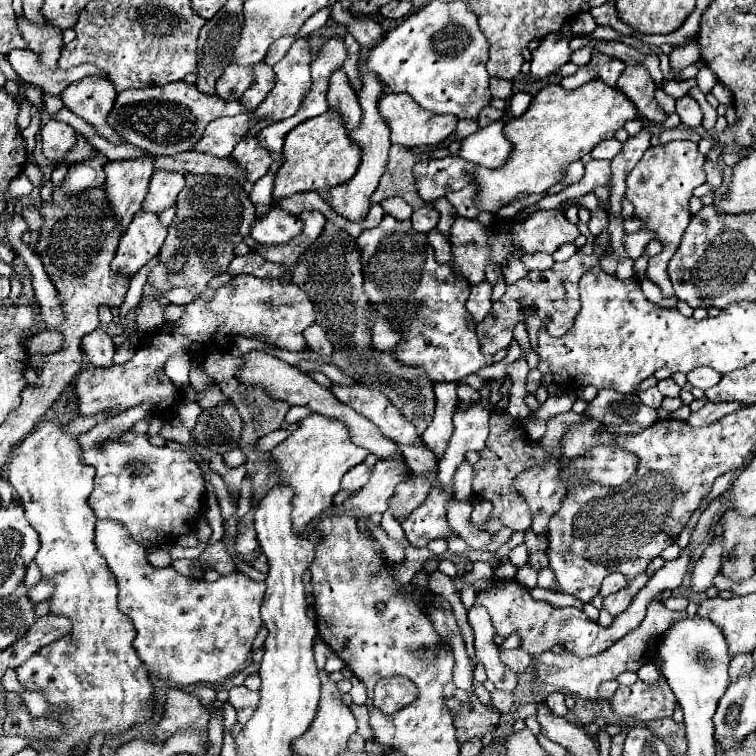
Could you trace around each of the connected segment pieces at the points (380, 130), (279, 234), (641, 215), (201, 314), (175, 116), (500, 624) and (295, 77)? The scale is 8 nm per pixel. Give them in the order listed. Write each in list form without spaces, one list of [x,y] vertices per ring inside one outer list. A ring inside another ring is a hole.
[[[363,72],[361,78],[363,78],[363,88],[359,90],[357,96],[359,96],[359,104],[363,108],[363,120],[361,120],[361,126],[357,130],[349,132],[351,140],[361,148],[361,164],[359,164],[355,176],[347,184],[335,186],[329,192],[329,196],[331,196],[329,198],[331,208],[339,216],[343,216],[347,220],[353,220],[353,222],[359,222],[359,220],[363,220],[367,216],[369,206],[371,206],[371,198],[369,196],[375,192],[375,188],[379,184],[379,178],[385,172],[387,152],[391,148],[391,142],[389,142],[389,126],[383,122],[383,118],[381,118],[381,114],[377,110],[377,102],[379,102],[381,92],[383,92],[383,82],[377,76],[367,74],[367,72]]]
[[[277,206],[269,210],[267,216],[257,218],[251,230],[251,238],[259,244],[283,244],[299,236],[303,224],[295,214],[289,214]]]
[[[679,140],[669,142],[667,146],[655,146],[649,148],[641,162],[629,172],[627,176],[627,190],[625,196],[635,206],[635,216],[645,224],[645,228],[655,230],[657,238],[663,242],[663,252],[649,258],[647,276],[663,290],[663,294],[673,296],[671,280],[667,276],[667,262],[675,254],[681,236],[691,220],[689,214],[689,198],[695,186],[701,186],[705,182],[705,156],[697,150],[697,144],[691,140]]]
[[[239,274],[225,286],[217,288],[215,294],[207,298],[195,298],[185,306],[183,316],[177,322],[165,324],[141,340],[135,356],[123,366],[111,368],[85,368],[77,380],[79,414],[95,416],[107,410],[125,412],[137,404],[149,404],[155,416],[169,414],[183,394],[165,376],[165,362],[173,356],[189,354],[193,358],[205,352],[225,352],[233,342],[233,336],[261,338],[269,346],[301,352],[307,348],[303,330],[315,322],[315,310],[309,296],[297,284],[281,284],[277,278],[257,278],[249,274]]]
[[[181,80],[143,90],[123,90],[109,114],[109,124],[125,138],[125,142],[139,146],[153,156],[177,154],[193,150],[211,120],[219,116],[235,116],[241,108],[245,108],[241,102],[225,102],[217,94],[203,94],[195,88],[195,84]]]
[[[685,552],[677,560],[665,562],[665,566],[661,570],[657,570],[651,576],[651,580],[645,584],[645,588],[635,596],[631,606],[623,614],[615,616],[611,628],[601,628],[597,622],[589,620],[583,610],[577,610],[577,608],[553,608],[547,602],[533,600],[533,596],[529,594],[529,588],[525,588],[517,580],[509,580],[509,578],[493,580],[493,586],[489,590],[477,592],[475,602],[487,608],[487,612],[491,616],[491,622],[493,622],[493,628],[495,628],[495,634],[503,636],[503,638],[507,638],[511,634],[517,634],[519,640],[521,640],[519,646],[527,654],[539,656],[541,652],[551,650],[555,644],[561,644],[565,650],[569,650],[569,652],[573,652],[573,654],[577,654],[581,658],[587,658],[587,656],[599,654],[601,650],[607,650],[611,644],[621,640],[625,634],[633,632],[641,624],[641,620],[645,618],[645,610],[647,610],[649,602],[659,592],[675,590],[677,586],[681,586],[683,578],[685,578],[685,572],[689,568],[689,562],[691,562],[691,558]]]
[[[301,38],[301,40],[293,42],[293,46],[289,48],[289,52],[283,56],[283,60],[279,60],[273,66],[275,80],[277,82],[275,82],[273,90],[269,92],[269,96],[265,98],[265,102],[255,112],[259,120],[271,120],[275,124],[275,122],[281,122],[281,120],[293,116],[299,110],[303,96],[311,90],[311,70],[309,70],[309,64],[311,64],[309,40],[307,38]]]

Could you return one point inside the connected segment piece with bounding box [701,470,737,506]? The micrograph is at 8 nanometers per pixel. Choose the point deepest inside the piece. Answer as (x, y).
(723, 482)

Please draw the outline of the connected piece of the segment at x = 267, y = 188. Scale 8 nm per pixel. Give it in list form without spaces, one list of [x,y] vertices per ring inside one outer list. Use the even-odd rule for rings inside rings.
[[[271,152],[270,155],[273,164],[269,172],[267,172],[261,180],[257,180],[257,182],[253,184],[253,190],[249,192],[249,198],[251,198],[251,202],[255,204],[255,210],[257,210],[257,212],[265,212],[265,208],[271,208],[271,204],[273,204],[271,188],[273,188],[274,177],[279,167],[285,161],[282,154],[278,155]]]

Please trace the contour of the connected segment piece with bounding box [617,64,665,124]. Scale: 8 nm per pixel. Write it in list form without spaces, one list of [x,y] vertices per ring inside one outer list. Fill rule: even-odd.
[[[635,64],[635,66],[627,66],[623,70],[623,74],[617,80],[617,88],[633,100],[633,104],[637,106],[639,114],[655,124],[659,124],[665,118],[663,108],[655,102],[653,94],[657,90],[657,86],[653,84],[649,72],[645,66]]]

